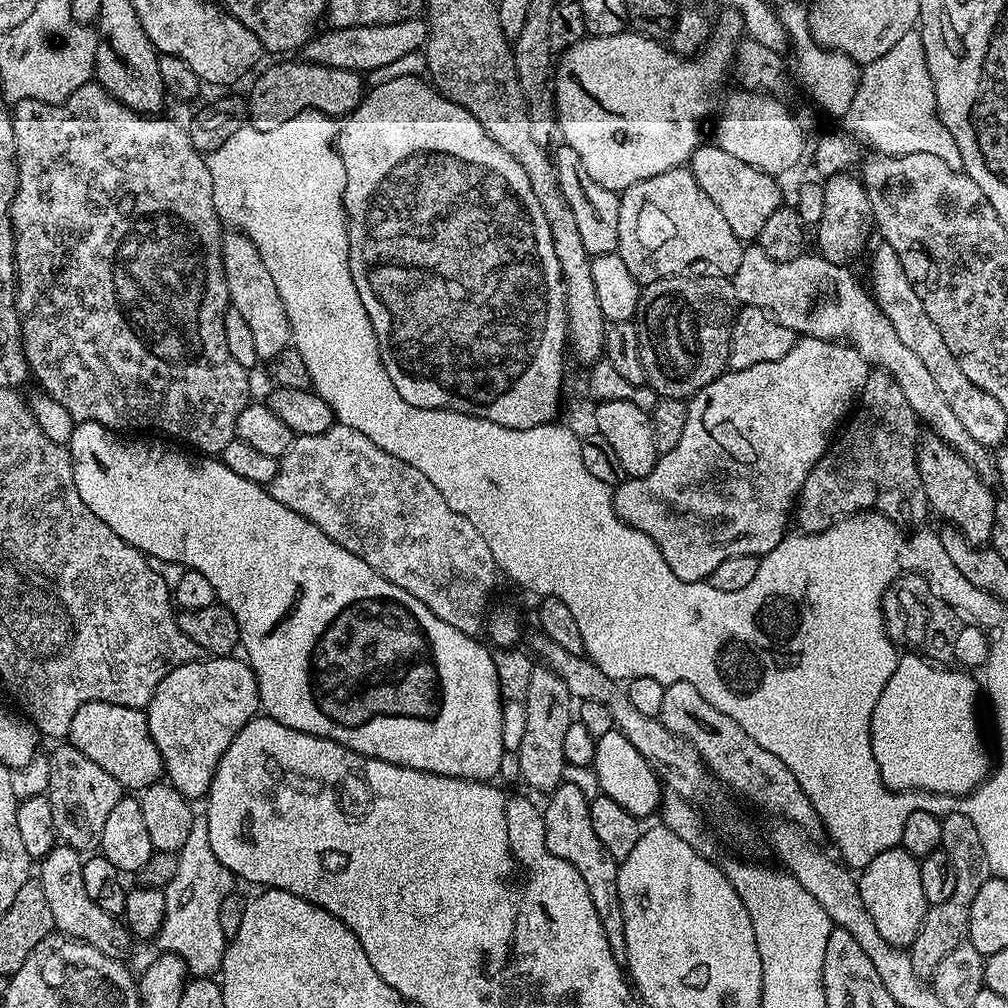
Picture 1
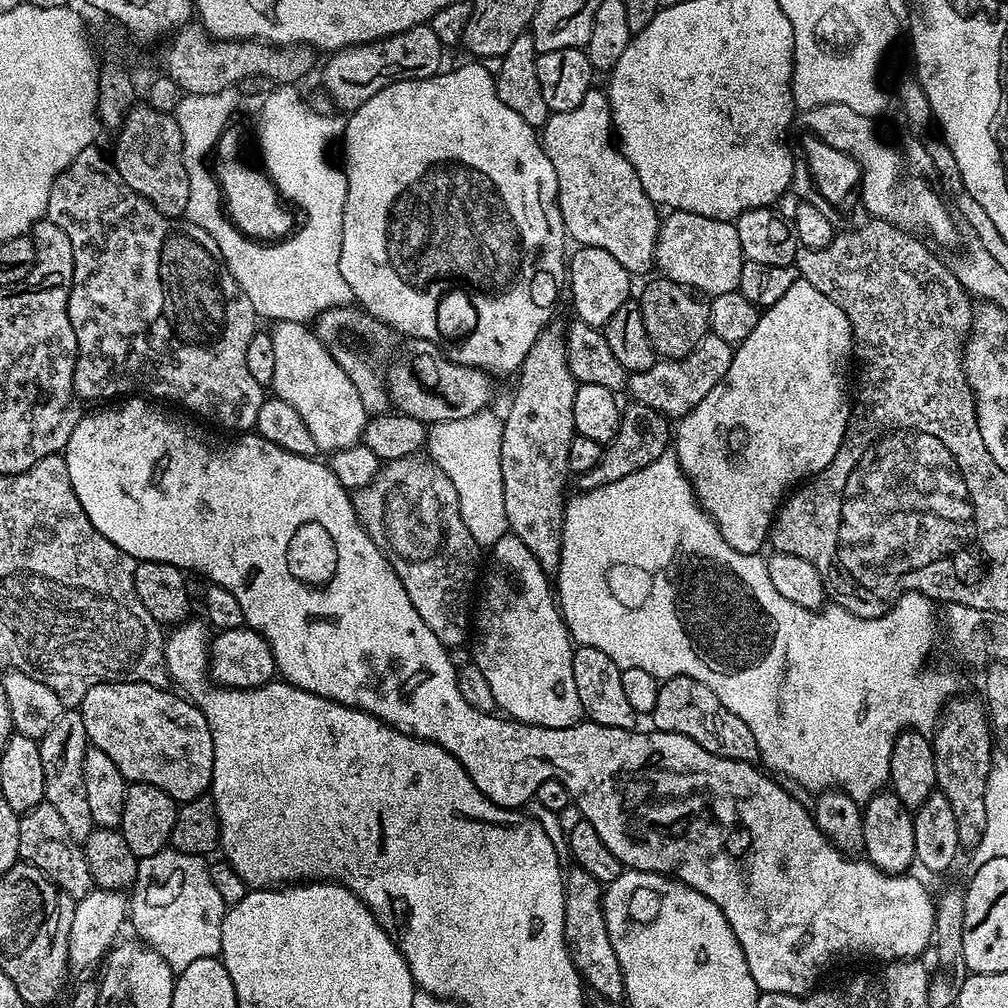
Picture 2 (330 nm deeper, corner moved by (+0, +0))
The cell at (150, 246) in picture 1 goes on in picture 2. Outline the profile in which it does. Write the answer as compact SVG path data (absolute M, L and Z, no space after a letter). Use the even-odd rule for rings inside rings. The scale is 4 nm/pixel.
M93 146L82 150L74 162L54 182L48 199L47 219L57 224L62 230L66 230L66 238L74 246L74 282L70 290L70 302L68 313L70 314L70 326L74 326L74 334L78 342L78 356L76 358L76 369L74 370L74 390L81 401L100 400L96 402L112 402L117 398L132 398L137 394L147 394L160 402L173 400L181 404L189 413L195 414L201 421L209 425L218 424L219 429L228 432L248 432L256 425L258 410L266 398L265 385L254 382L250 370L246 370L246 346L250 346L250 338L258 331L258 317L254 306L250 306L250 298L238 286L234 274L226 266L222 258L222 250L218 250L218 242L202 230L202 226L193 224L187 218L175 221L176 232L172 232L169 217L163 216L161 212L146 198L142 198L137 192L132 192L126 182L118 174L115 163L108 160L99 152L99 147Z

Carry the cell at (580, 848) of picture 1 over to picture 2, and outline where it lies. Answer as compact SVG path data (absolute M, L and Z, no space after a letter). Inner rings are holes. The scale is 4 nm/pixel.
M573 867L564 882L564 941L581 981L596 991L601 1000L624 1000L622 966L614 958L614 946L610 946L610 934L604 921L602 886L586 870Z

